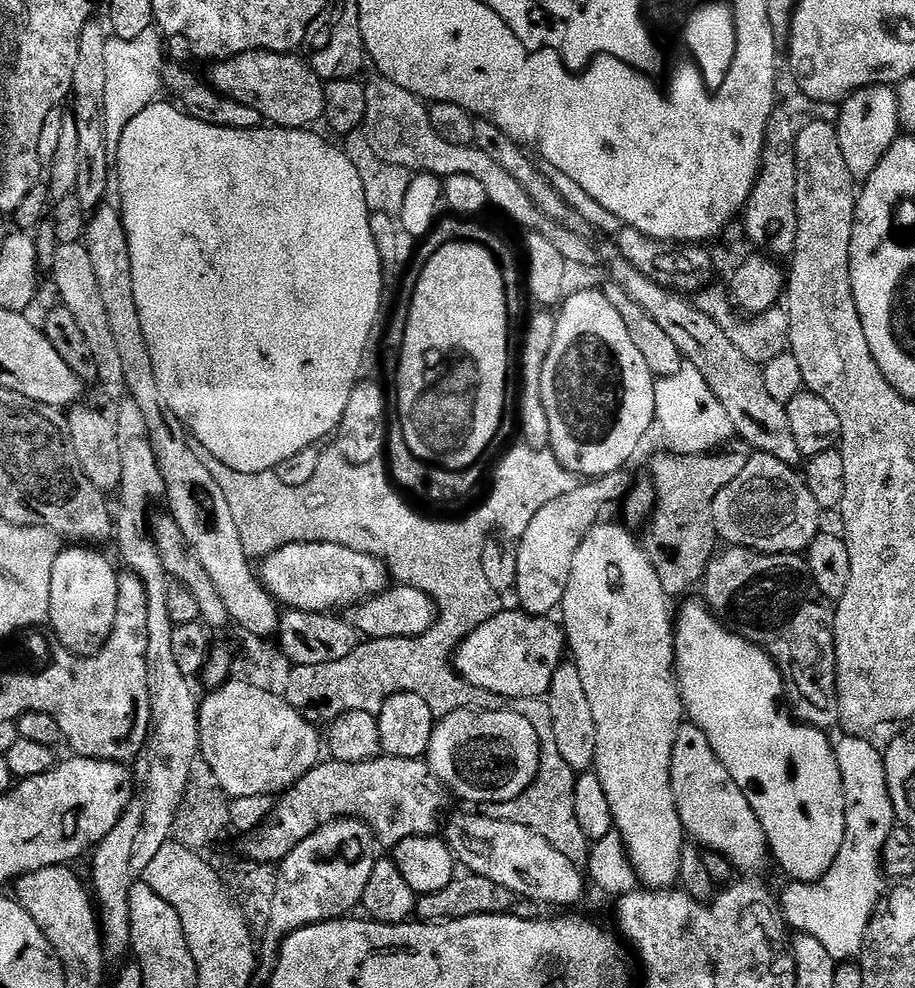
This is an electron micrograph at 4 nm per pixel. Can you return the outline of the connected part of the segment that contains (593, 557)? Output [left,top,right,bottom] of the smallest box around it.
[562,522,686,890]

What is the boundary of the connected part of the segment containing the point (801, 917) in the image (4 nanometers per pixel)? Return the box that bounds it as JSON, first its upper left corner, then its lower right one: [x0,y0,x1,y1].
[779,735,897,962]

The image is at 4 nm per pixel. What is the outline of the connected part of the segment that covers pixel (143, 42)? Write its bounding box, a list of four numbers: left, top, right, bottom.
[104,28,164,159]

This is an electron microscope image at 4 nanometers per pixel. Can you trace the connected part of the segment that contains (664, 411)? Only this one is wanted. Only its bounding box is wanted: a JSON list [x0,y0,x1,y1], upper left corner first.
[656,367,733,456]

